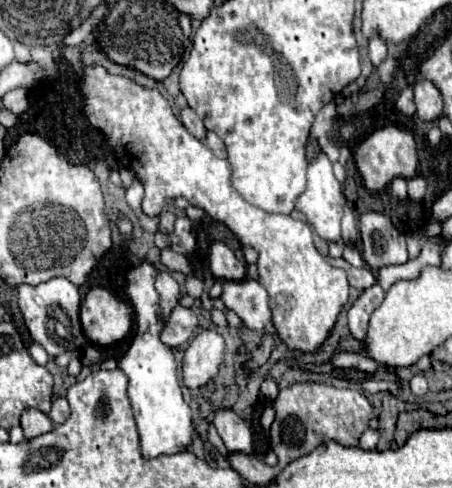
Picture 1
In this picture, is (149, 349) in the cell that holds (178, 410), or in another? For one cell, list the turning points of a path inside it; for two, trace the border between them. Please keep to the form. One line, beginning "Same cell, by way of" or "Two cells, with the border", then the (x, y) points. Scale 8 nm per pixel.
Same cell, by way of (163, 399), (155, 382)

